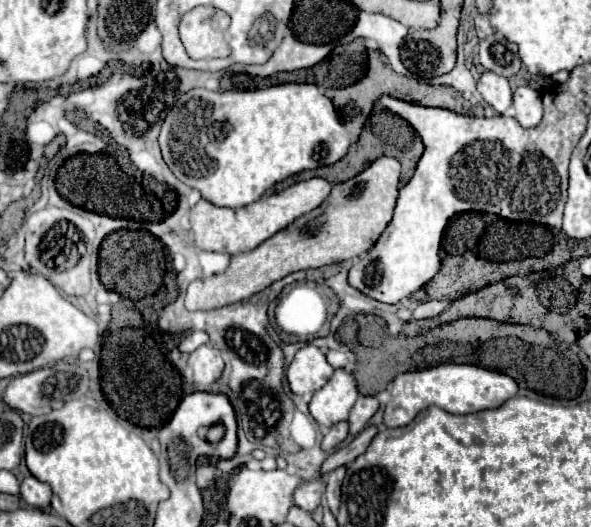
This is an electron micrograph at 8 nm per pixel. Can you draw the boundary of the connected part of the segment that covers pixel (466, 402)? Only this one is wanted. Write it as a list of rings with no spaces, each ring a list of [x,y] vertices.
[[[440,364],[426,370],[398,374],[390,386],[392,400],[386,404],[384,424],[388,428],[400,428],[410,424],[416,414],[428,406],[438,406],[450,414],[474,414],[502,406],[506,400],[518,394],[518,384],[502,372],[488,370],[474,364]]]

